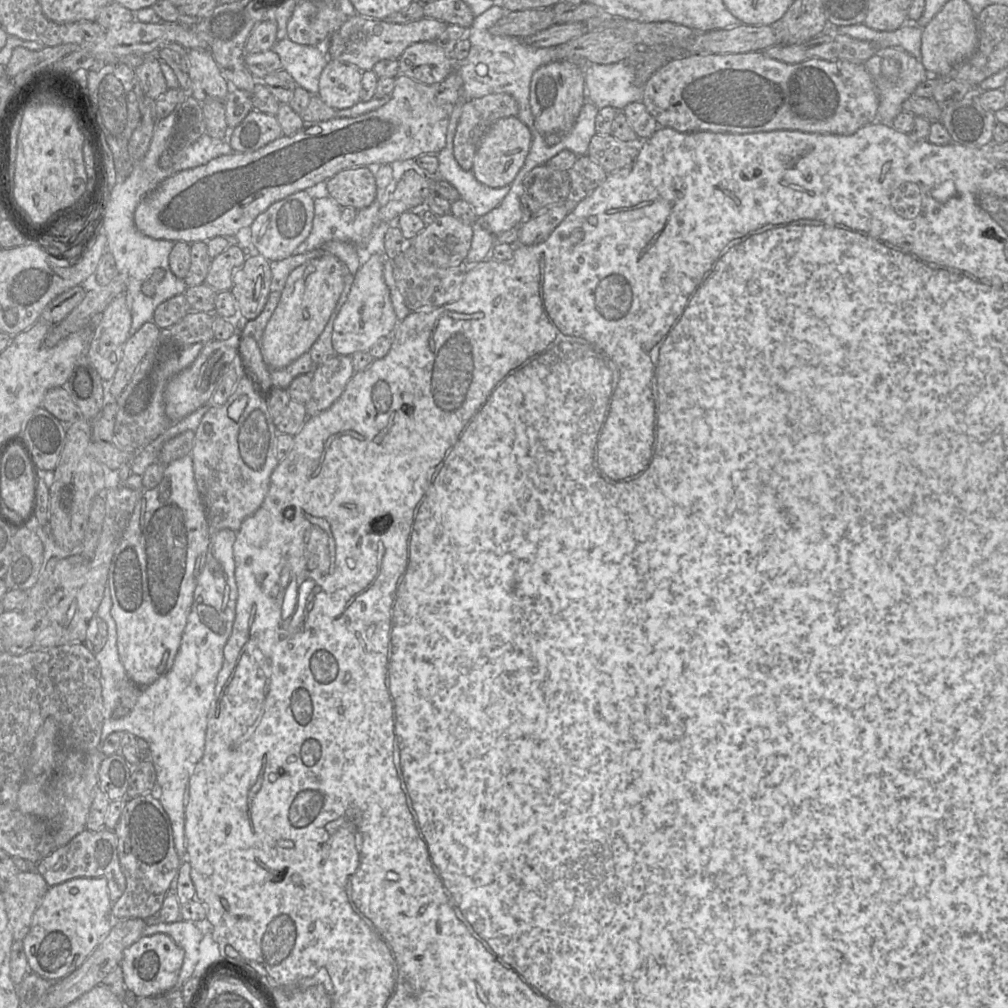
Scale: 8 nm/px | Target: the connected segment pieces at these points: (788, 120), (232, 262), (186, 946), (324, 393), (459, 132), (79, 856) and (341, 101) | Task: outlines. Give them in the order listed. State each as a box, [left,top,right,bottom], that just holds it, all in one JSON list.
[[643,51,879,135],[204,245,245,291],[143,919,204,991],[305,354,354,416],[453,93,518,170],[36,827,126,902],[318,61,362,111]]

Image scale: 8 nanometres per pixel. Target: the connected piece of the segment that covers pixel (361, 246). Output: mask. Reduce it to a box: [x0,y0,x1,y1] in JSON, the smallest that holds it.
[294,164,393,258]

